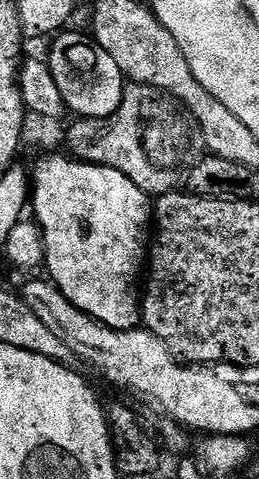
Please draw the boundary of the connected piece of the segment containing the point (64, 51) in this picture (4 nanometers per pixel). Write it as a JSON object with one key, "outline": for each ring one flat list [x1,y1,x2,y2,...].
{"outline":[[60,32,51,39,52,51,46,54,46,61,54,84,62,96,65,107,73,110,80,118,105,118,115,112,124,99,126,79,124,73,114,64,110,52,96,43,95,38,84,34]]}

